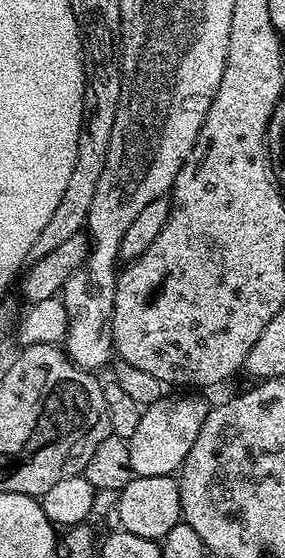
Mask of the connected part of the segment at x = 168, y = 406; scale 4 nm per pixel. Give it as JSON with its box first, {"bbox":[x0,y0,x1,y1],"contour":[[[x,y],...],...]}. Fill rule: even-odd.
{"bbox":[128,392,210,477],"contour":[[[179,392],[177,396],[164,395],[146,407],[137,430],[128,439],[129,460],[132,473],[136,477],[172,475],[181,467],[189,449],[197,438],[201,425],[210,407],[208,402],[193,396],[191,392]]]}

